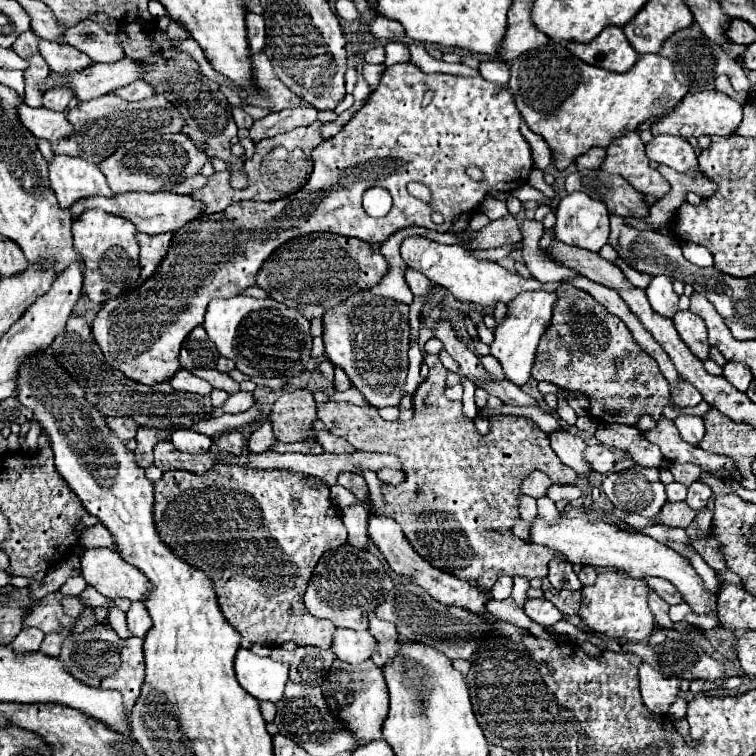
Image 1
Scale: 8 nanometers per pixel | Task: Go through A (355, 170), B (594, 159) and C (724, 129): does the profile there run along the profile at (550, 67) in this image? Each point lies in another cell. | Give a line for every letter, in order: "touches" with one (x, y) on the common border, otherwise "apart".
A: touches (514, 103)
B: touches (588, 150)
C: touches (675, 106)

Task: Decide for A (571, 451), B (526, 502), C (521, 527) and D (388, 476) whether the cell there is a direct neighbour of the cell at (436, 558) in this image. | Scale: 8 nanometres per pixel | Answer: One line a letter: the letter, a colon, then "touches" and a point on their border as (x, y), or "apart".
A: touches (559, 458)
B: touches (518, 505)
C: touches (517, 536)
D: touches (404, 479)

